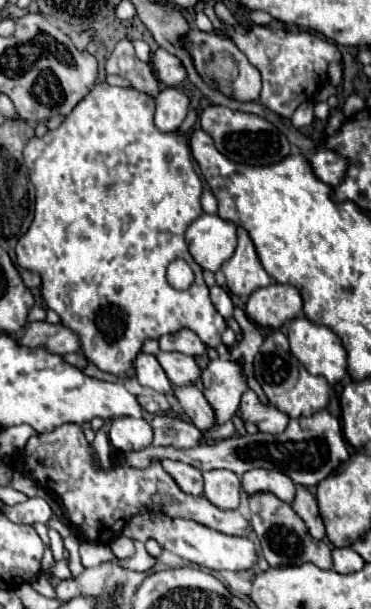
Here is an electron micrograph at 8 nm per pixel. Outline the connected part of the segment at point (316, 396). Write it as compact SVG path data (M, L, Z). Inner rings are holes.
M272 331L264 339L254 359L254 373L268 401L288 417L310 417L312 413L318 413L328 405L328 381L324 377L314 377L306 371L306 367L290 353L288 339L282 331Z

